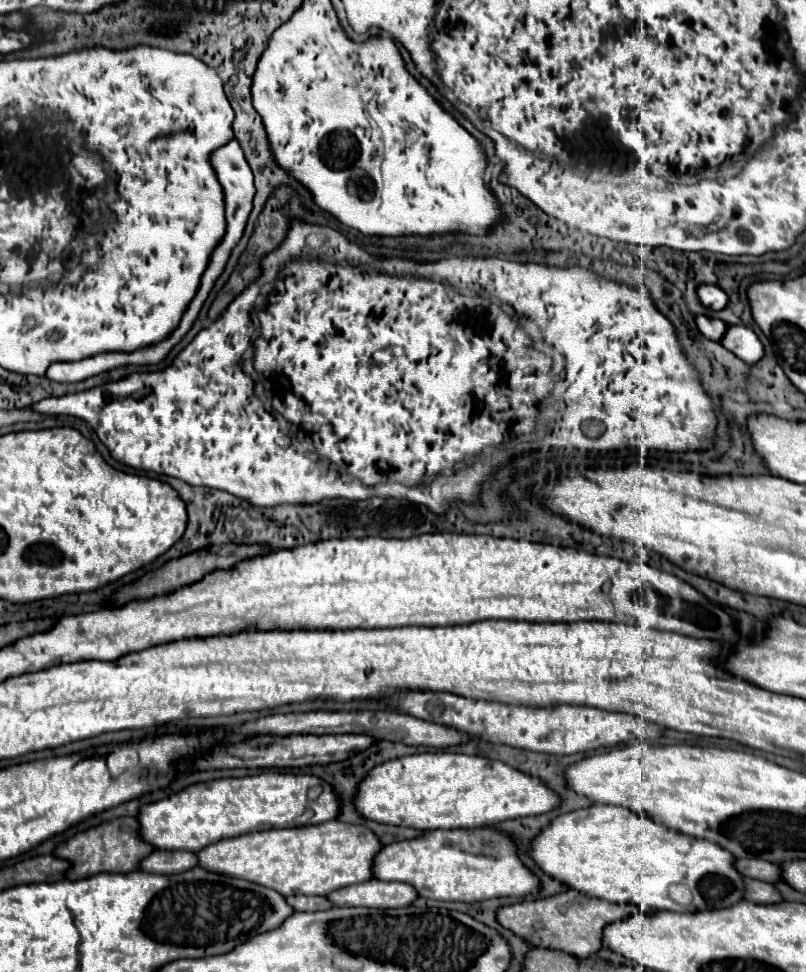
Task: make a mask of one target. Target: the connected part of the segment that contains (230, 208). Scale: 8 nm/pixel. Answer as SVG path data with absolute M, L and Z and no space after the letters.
M232 140L226 146L218 148L212 154L212 166L216 170L216 176L226 196L226 222L228 222L226 232L230 228L234 230L236 226L236 230L244 234L248 216L252 212L252 200L254 200L256 188L254 188L252 170L246 164L240 144Z

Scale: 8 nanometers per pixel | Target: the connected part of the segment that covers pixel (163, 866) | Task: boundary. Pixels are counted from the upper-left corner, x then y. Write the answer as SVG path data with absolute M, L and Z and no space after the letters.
M156 850L156 852L152 852L152 856L148 856L148 860L144 860L144 864L140 864L140 870L172 874L172 872L184 872L184 870L194 868L194 866L198 866L196 852Z

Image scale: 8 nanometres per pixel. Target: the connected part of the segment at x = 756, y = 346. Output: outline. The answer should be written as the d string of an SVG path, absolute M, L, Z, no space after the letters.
M742 324L728 326L720 344L726 350L730 350L732 354L736 354L740 360L744 360L746 364L758 362L764 354L764 348L762 348L762 342L758 340L758 336L748 326L742 326Z

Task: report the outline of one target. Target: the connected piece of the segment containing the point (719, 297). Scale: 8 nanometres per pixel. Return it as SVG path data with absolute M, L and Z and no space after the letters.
M700 286L698 298L700 298L702 306L706 306L710 310L722 310L728 304L728 296L718 286Z

